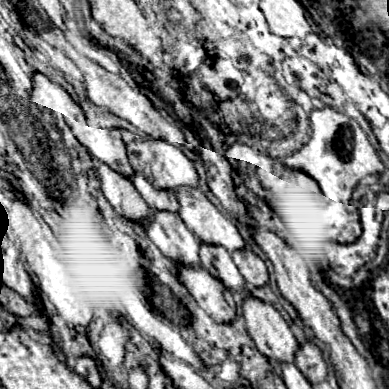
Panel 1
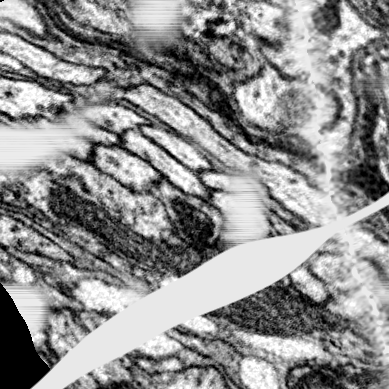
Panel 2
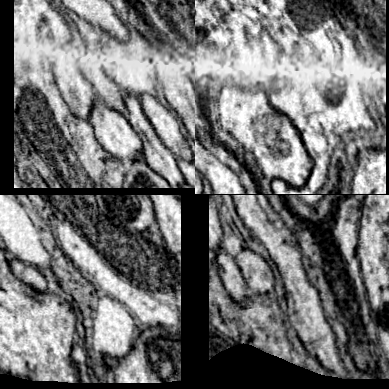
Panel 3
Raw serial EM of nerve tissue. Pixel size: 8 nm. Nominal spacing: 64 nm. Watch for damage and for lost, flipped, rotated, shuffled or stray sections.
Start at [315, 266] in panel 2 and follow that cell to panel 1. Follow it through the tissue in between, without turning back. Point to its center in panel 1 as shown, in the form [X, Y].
[309, 358]

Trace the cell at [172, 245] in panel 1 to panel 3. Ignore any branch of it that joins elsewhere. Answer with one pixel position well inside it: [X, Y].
[116, 136]

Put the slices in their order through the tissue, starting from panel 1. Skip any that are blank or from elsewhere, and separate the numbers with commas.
1, 3, 2

